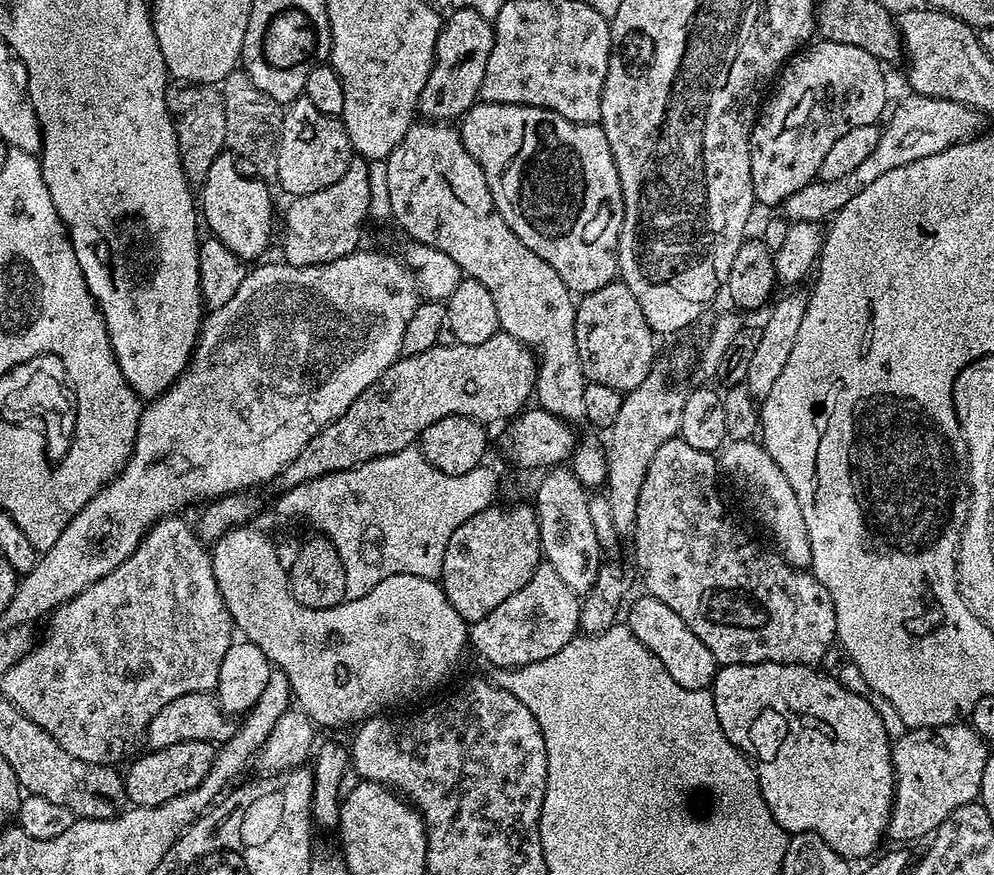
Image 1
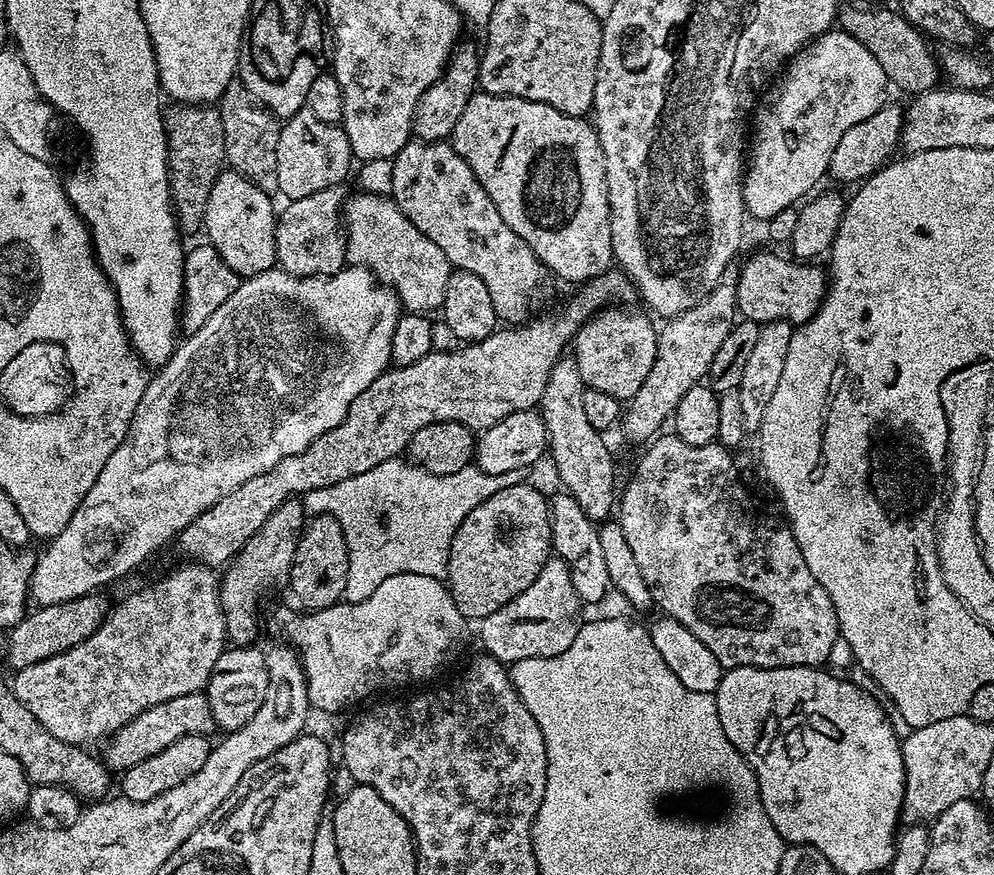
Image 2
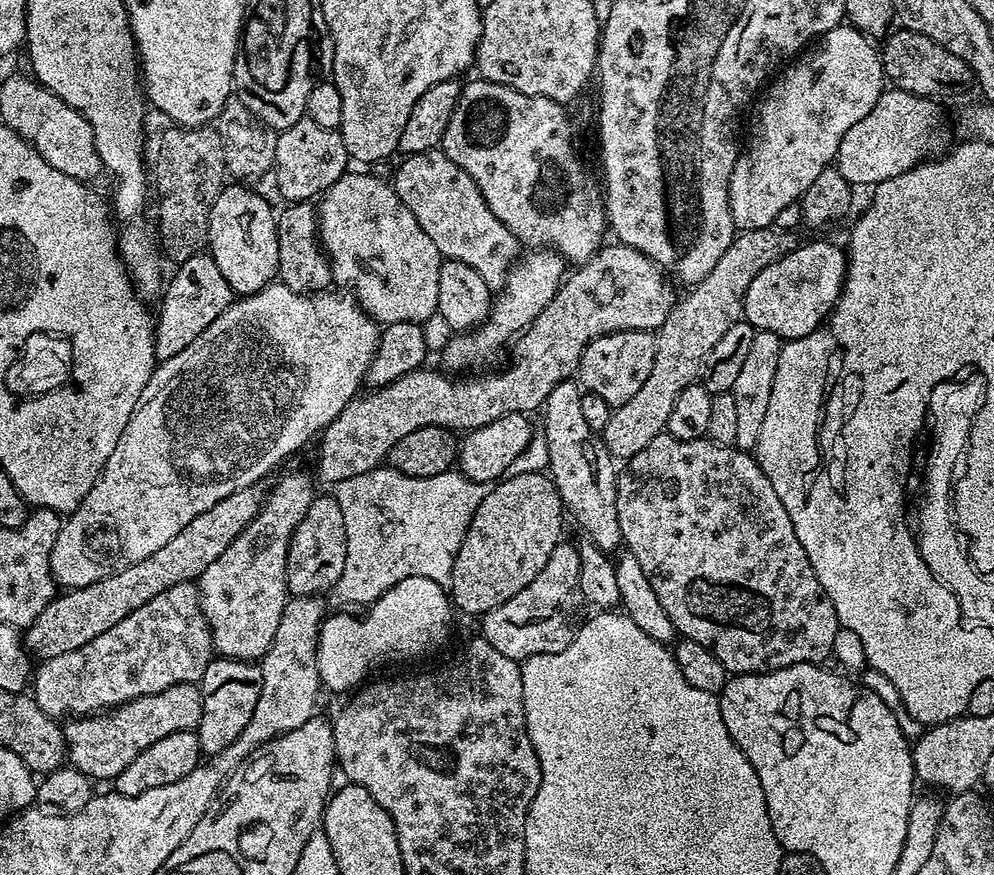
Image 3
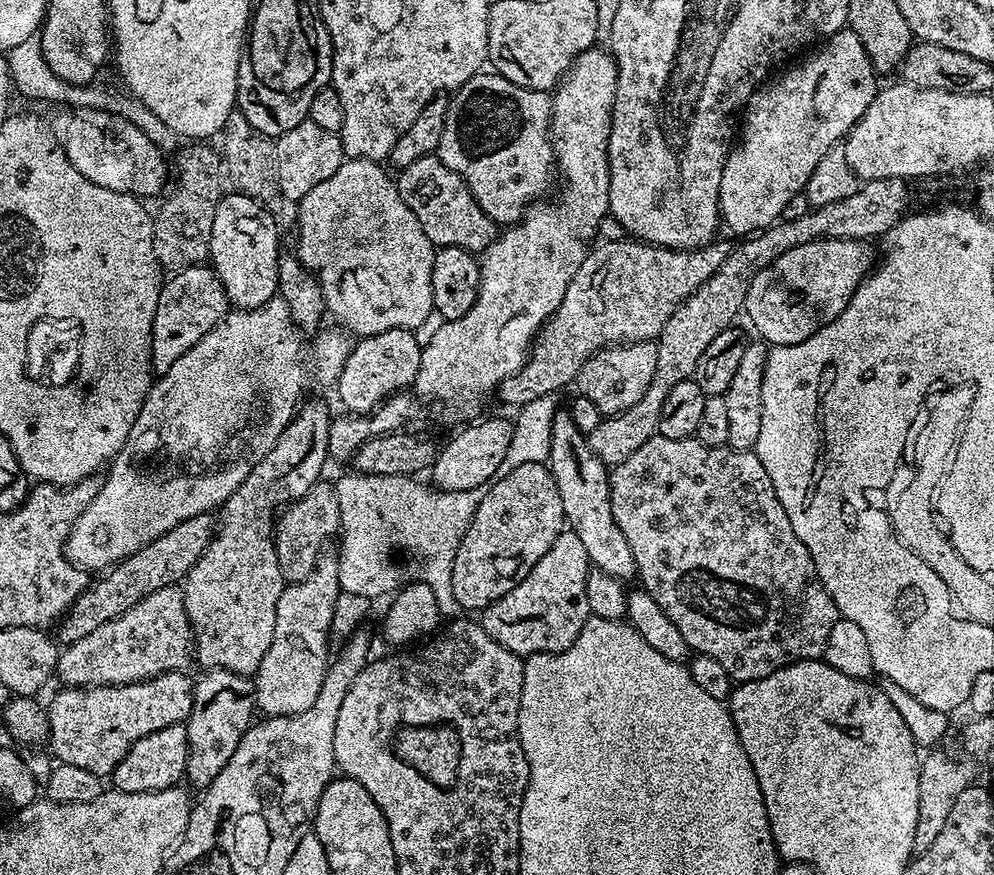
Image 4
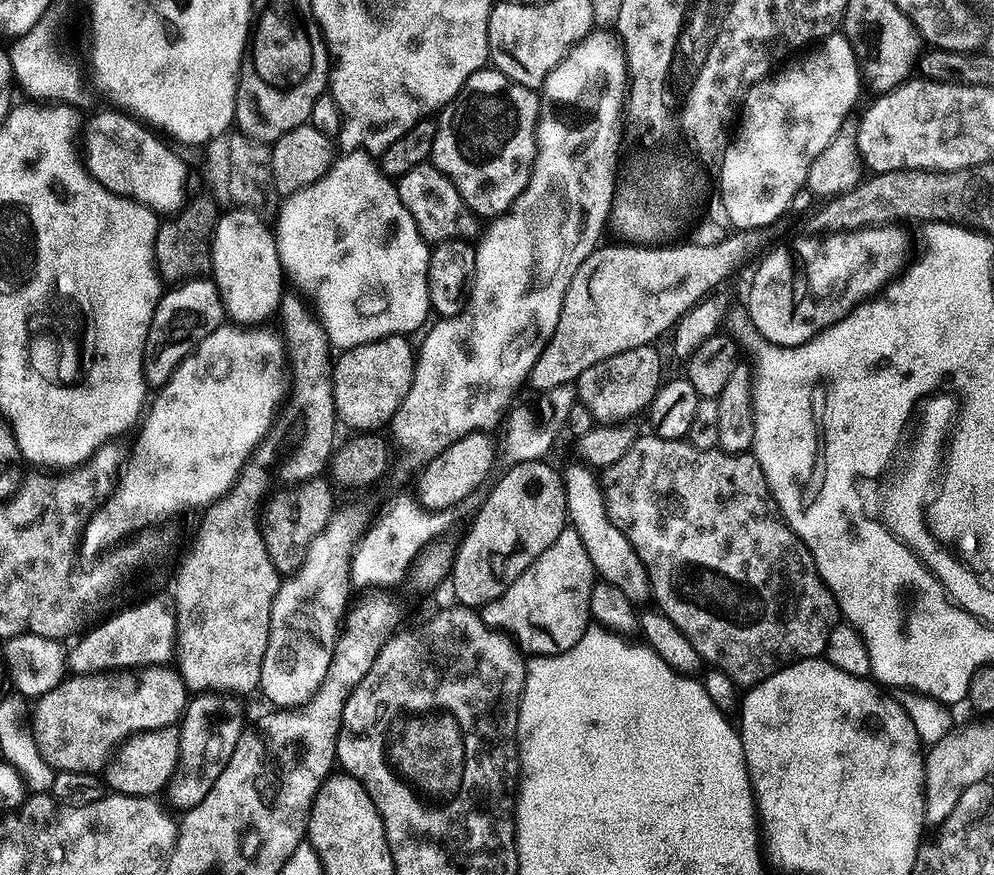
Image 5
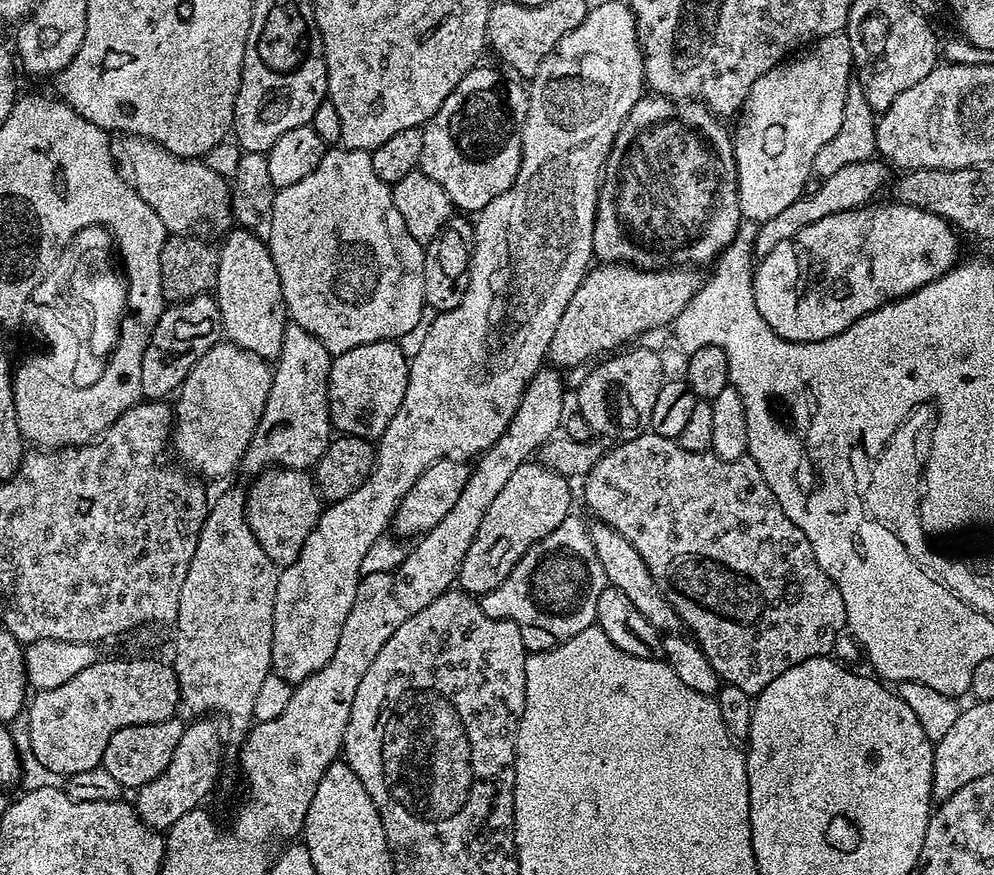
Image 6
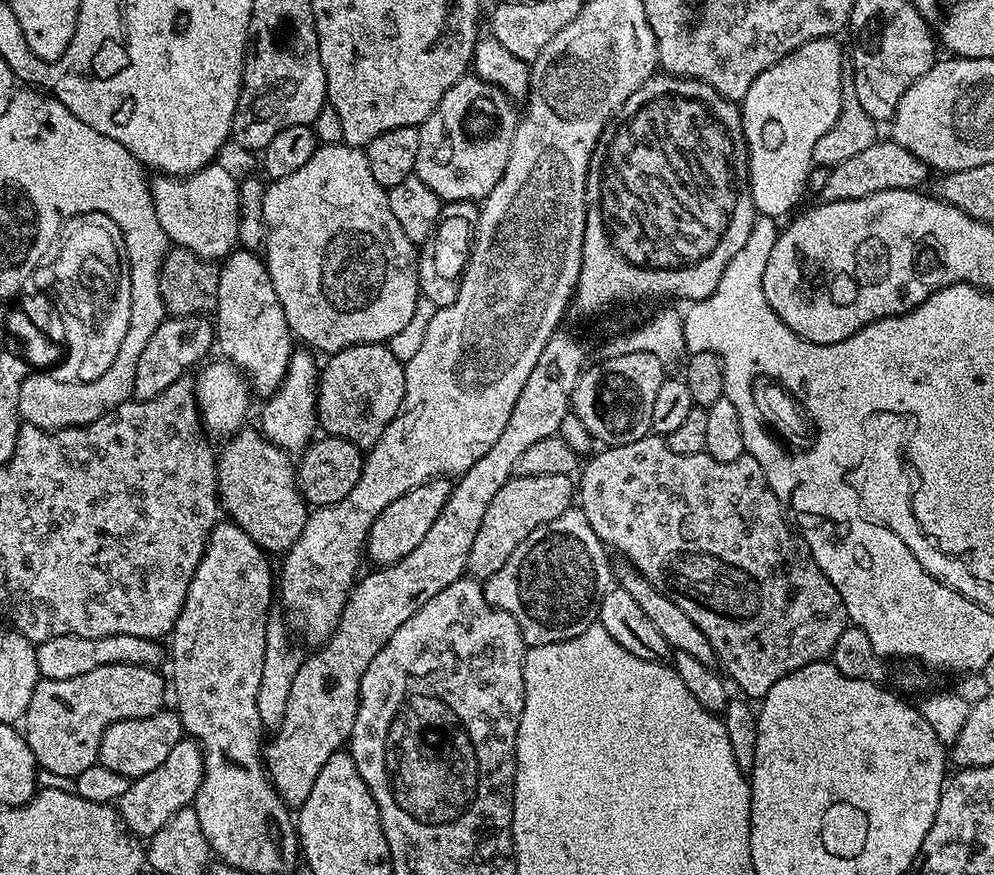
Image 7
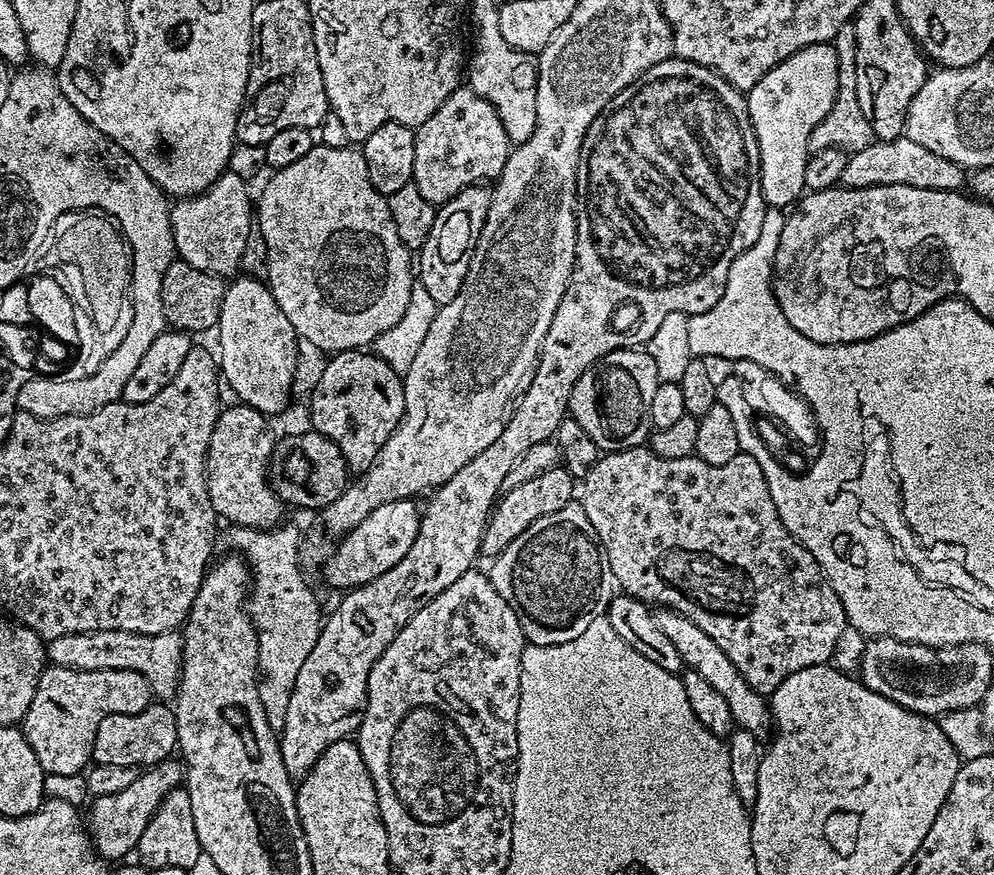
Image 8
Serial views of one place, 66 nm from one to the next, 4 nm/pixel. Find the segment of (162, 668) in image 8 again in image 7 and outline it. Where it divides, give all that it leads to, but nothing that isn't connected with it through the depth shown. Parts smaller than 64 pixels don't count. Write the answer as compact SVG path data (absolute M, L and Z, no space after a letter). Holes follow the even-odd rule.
M110 634L106 638L78 638L77 636L59 636L42 640L36 644L36 657L41 677L46 680L78 678L78 674L90 674L98 666L111 664L147 664L159 665L161 645L154 640L138 638L130 634Z

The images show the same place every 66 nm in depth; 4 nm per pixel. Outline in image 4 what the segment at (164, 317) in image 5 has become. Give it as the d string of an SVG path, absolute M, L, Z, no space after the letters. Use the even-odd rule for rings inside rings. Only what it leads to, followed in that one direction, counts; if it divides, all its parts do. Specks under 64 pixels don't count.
M197 266L177 272L162 284L158 310L152 327L152 370L163 374L200 341L230 311L228 295L215 271L208 266Z

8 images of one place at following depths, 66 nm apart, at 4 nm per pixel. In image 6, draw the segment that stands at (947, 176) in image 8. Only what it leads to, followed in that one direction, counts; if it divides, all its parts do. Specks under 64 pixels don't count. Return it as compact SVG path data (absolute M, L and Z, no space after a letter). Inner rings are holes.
M873 158L862 162L850 162L850 166L842 166L842 170L838 170L837 173L823 177L816 189L813 187L807 194L799 196L797 200L790 202L790 206L786 206L786 210L774 214L774 218L763 221L756 228L755 251L760 256L765 256L770 254L770 250L774 250L774 246L778 246L778 242L794 238L798 230L818 222L818 218L865 207L873 199L871 196L887 182L888 171L889 165L883 159Z

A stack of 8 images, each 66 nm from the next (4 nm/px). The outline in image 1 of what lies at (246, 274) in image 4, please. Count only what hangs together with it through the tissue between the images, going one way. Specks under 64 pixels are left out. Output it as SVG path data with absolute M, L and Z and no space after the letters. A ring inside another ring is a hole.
M228 150L214 158L214 166L210 166L210 174L202 185L202 220L207 231L209 228L212 231L209 233L215 239L234 250L238 259L256 262L263 257L260 255L272 240L272 196L268 193L269 185L265 181L239 166L237 157Z

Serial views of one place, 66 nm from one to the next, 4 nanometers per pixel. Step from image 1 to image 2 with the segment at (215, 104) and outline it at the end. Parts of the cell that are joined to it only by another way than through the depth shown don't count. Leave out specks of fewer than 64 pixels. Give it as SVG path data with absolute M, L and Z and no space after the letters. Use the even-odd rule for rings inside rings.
M179 102L171 106L164 117L164 127L168 129L168 181L172 187L172 202L181 229L199 229L204 223L210 190L226 164L222 118L212 106Z

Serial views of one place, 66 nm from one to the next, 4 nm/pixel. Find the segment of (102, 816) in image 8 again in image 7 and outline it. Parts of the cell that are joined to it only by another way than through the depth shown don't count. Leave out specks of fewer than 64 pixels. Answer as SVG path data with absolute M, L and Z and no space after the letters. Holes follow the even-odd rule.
M181 738L158 770L150 770L150 774L142 774L129 783L126 794L122 794L118 802L121 822L137 838L152 837L166 826L166 822L170 822L170 818L174 818L178 810L189 807L195 801L203 777L204 752L195 740Z

